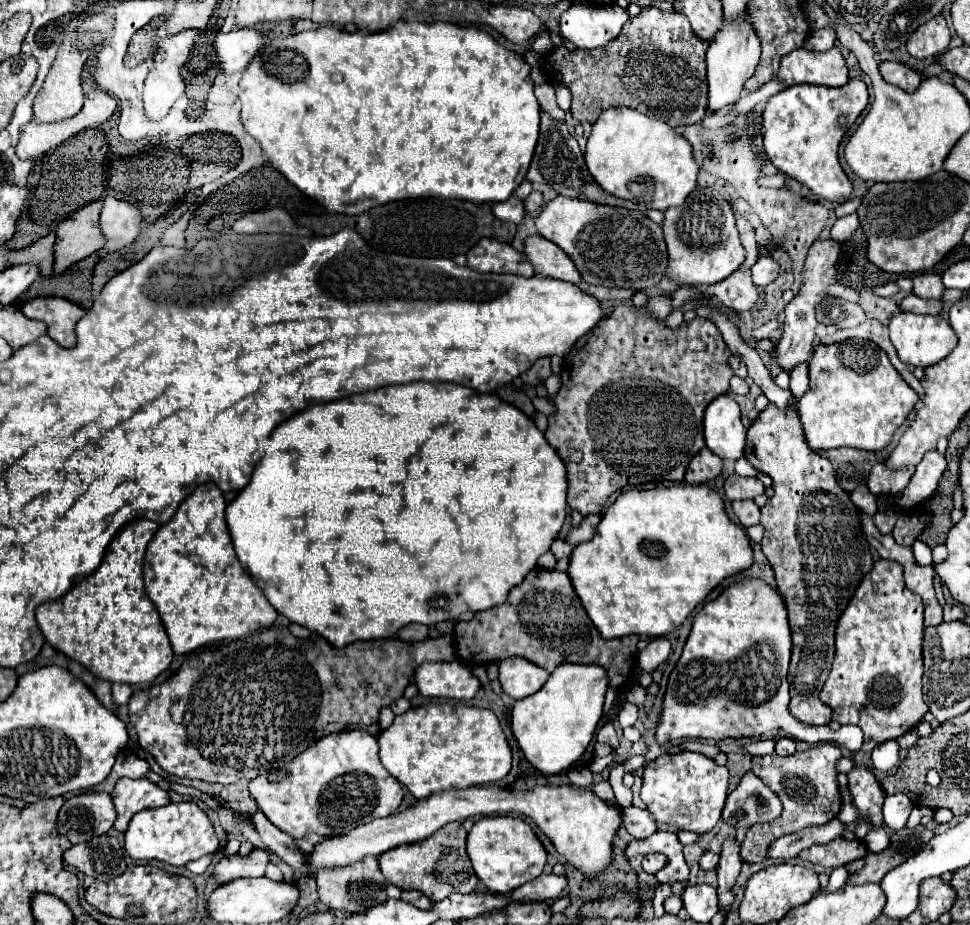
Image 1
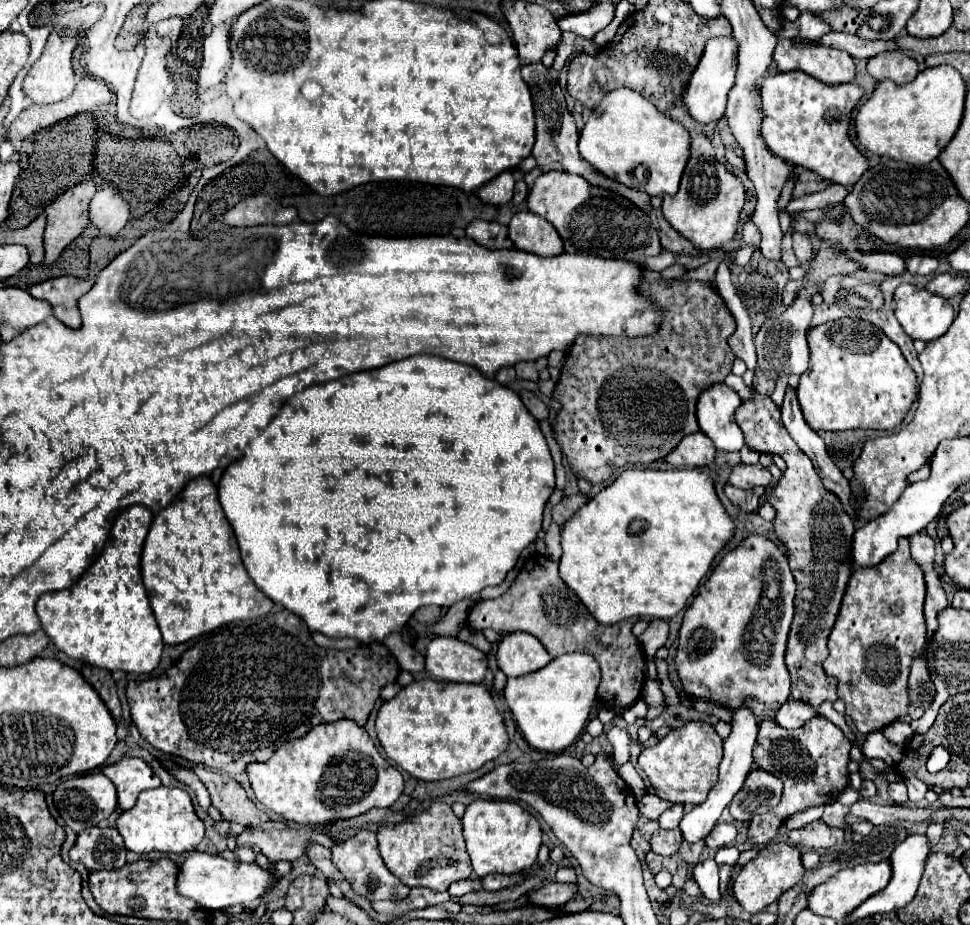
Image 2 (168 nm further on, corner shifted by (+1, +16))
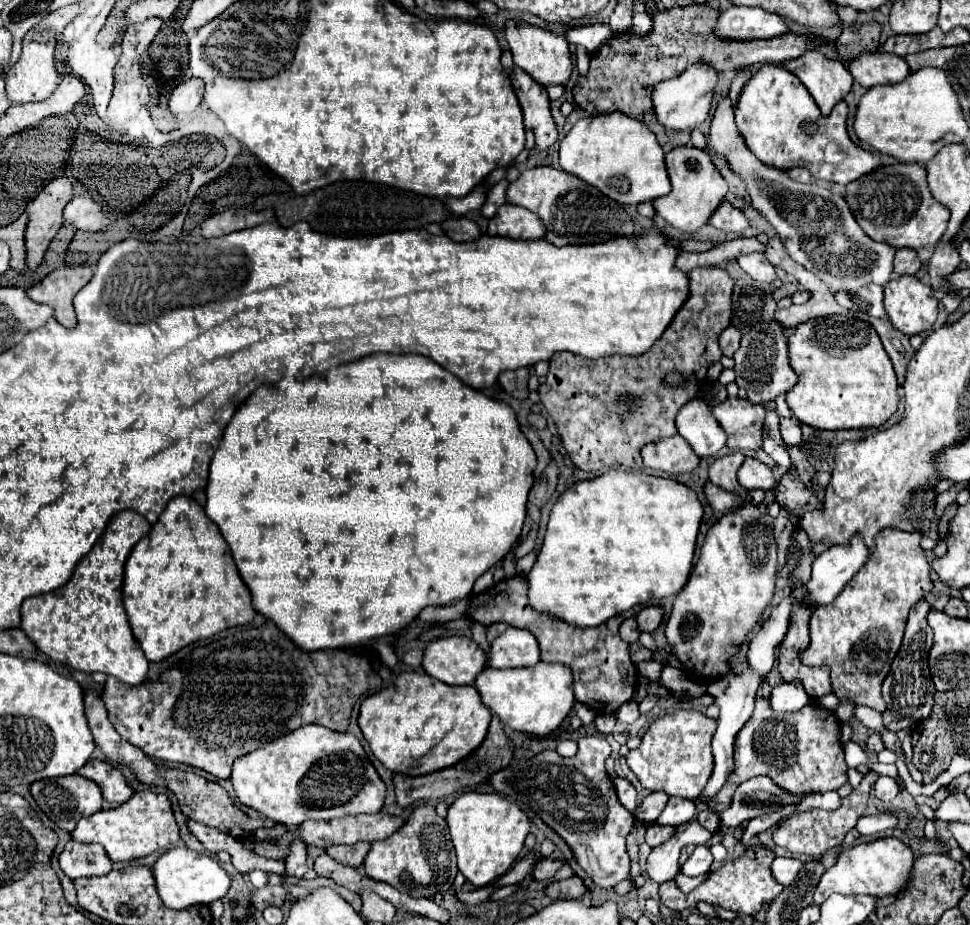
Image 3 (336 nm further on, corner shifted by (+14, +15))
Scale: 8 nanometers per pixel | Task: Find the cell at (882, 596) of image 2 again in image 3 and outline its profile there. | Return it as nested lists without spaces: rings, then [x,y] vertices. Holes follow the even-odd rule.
[[[892,527],[882,529],[876,537],[876,547],[866,565],[860,569],[858,577],[854,577],[830,605],[822,605],[822,609],[814,611],[810,619],[810,647],[802,655],[802,663],[808,667],[830,667],[832,691],[838,699],[850,699],[854,705],[864,705],[880,713],[886,711],[880,687],[890,673],[890,665],[900,649],[908,611],[932,589],[932,581],[928,575],[930,565],[924,551],[920,549],[920,539],[922,535],[918,531],[904,533]]]

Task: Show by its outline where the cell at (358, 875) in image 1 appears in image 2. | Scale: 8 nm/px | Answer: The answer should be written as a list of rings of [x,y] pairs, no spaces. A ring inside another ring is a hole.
[[[373,830],[355,832],[343,844],[337,844],[331,852],[333,852],[333,864],[347,876],[347,880],[351,880],[355,894],[367,900],[393,900],[393,902],[403,900],[409,894],[409,888],[403,882],[399,882],[383,864]]]

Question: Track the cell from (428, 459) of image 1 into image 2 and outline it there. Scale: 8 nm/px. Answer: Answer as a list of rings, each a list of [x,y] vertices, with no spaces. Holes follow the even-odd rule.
[[[435,354],[409,356],[375,370],[355,372],[309,386],[277,404],[257,422],[259,426],[243,436],[243,442],[239,440],[241,458],[223,470],[213,470],[209,477],[217,486],[219,502],[237,536],[243,564],[257,588],[261,588],[267,598],[305,620],[311,632],[321,632],[331,638],[381,642],[387,634],[399,632],[421,606],[435,604],[449,608],[455,602],[479,594],[487,586],[501,584],[507,572],[517,564],[521,552],[535,542],[543,522],[543,508],[555,488],[549,446],[521,398],[511,388],[483,378],[477,368]]]

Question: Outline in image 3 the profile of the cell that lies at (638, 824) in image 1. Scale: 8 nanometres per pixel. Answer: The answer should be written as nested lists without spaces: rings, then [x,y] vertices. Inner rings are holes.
[[[658,791],[658,793],[650,793],[648,797],[644,797],[642,801],[640,801],[640,805],[638,805],[638,809],[636,809],[636,819],[638,821],[642,821],[644,825],[648,825],[648,823],[654,823],[656,819],[658,819],[658,815],[662,813],[662,809],[666,807],[666,801],[668,801],[670,797],[666,795],[666,793],[662,793],[662,791]]]

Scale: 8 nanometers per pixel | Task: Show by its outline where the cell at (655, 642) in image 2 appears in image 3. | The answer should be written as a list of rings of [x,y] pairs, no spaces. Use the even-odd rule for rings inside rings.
[[[644,607],[640,613],[638,613],[638,629],[640,631],[646,631],[646,633],[652,633],[660,621],[662,621],[662,609],[660,607]]]

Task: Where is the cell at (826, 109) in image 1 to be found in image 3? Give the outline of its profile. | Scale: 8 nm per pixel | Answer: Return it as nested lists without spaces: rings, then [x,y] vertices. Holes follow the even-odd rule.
[[[762,65],[744,85],[736,107],[736,125],[740,133],[744,133],[752,153],[766,165],[776,165],[778,169],[804,165],[812,177],[840,185],[848,185],[880,165],[880,159],[874,153],[856,147],[850,141],[846,133],[848,105],[840,101],[830,117],[822,117],[800,79],[780,65]]]

